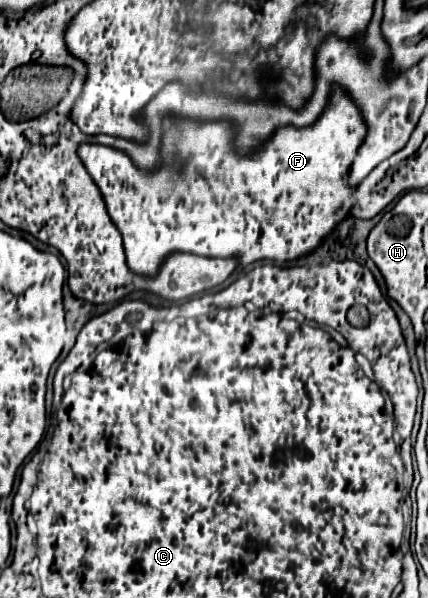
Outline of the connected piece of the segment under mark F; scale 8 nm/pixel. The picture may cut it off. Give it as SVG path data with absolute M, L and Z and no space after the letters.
M335 86L331 104L313 126L281 128L263 150L251 158L239 158L235 154L235 128L229 122L205 122L187 136L187 164L183 168L185 174L179 172L179 176L175 170L171 174L171 168L167 172L145 174L133 166L125 152L99 144L81 144L79 156L99 186L111 220L123 234L129 268L137 274L153 276L171 252L193 252L217 258L237 256L239 268L263 258L287 262L313 252L321 238L345 220L355 202L355 188L347 186L343 178L353 164L365 132L367 128L359 108Z

